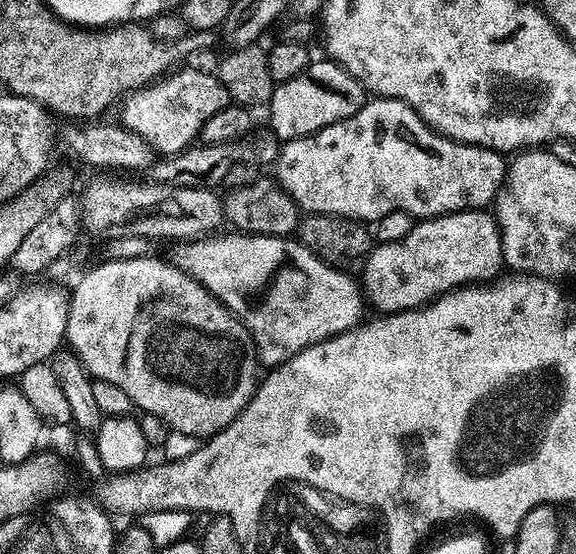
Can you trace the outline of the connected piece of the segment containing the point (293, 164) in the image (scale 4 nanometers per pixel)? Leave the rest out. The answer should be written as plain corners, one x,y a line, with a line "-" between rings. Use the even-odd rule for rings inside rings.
372,98
350,118
334,122
309,136
287,141
281,147
274,171
280,185
305,213
323,212
326,216
371,222
391,212
409,212
413,218
431,218
447,216
449,212
487,209
504,184
506,160
493,148
462,144
440,135
409,104

